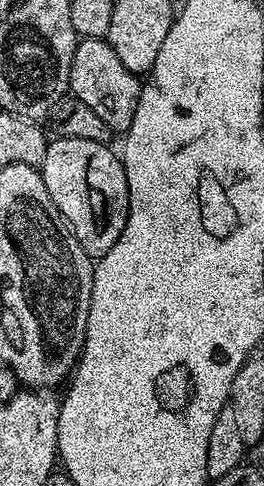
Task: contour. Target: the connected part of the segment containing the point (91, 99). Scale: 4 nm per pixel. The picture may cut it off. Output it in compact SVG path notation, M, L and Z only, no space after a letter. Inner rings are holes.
M81 39L74 50L74 58L70 66L70 82L68 83L71 95L77 100L86 102L106 126L110 126L113 134L127 132L130 122L134 122L134 110L138 110L138 98L142 87L139 75L130 70L118 58L107 39Z

